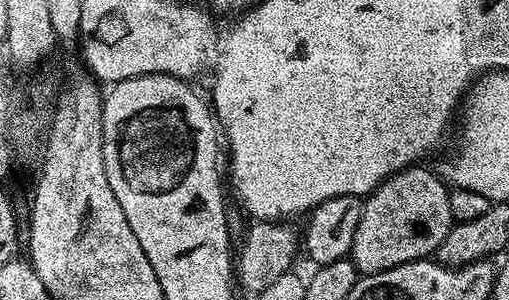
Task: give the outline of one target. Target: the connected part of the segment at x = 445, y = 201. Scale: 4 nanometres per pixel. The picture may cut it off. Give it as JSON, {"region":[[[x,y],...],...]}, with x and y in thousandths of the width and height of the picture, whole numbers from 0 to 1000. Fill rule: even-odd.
{"region":[[[817,543],[758,603],[721,647],[713,670],[709,743],[694,783],[686,863],[707,913],[747,910],[806,870],[829,870],[861,847],[874,783],[882,783],[894,737],[882,703],[882,630],[868,587],[847,563],[829,563]]]}

